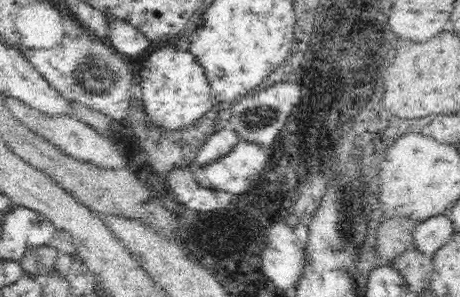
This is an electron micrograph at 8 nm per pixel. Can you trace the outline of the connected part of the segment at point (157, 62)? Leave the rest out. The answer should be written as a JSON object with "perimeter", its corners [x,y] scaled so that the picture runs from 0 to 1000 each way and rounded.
{"perimeter":[[[378,141],[330,168],[315,195],[313,229],[302,242],[311,310],[304,337],[313,347],[322,391],[346,424],[370,438],[417,418],[461,357],[461,300],[448,229],[430,209],[407,155],[383,148],[385,141]]]}

